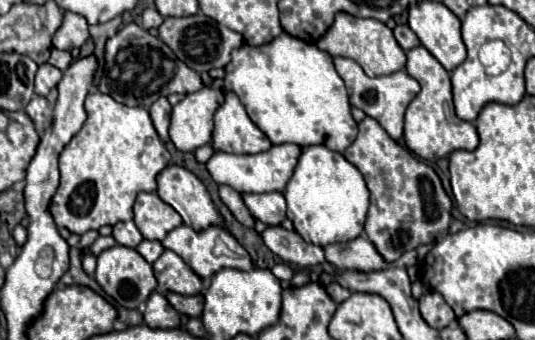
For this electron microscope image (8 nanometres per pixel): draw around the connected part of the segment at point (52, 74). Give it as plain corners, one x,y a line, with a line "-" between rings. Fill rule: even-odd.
42,64
36,72
36,94
48,96
48,92
62,80
62,72
52,64

